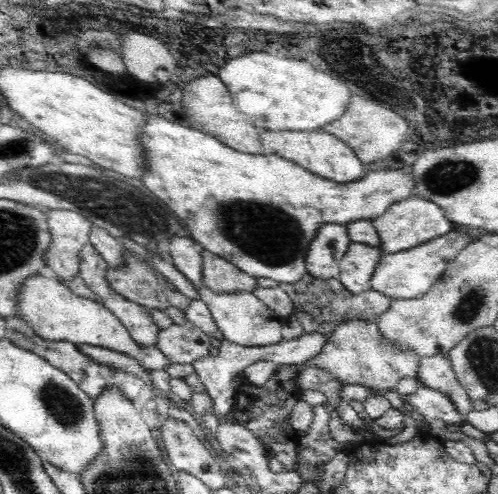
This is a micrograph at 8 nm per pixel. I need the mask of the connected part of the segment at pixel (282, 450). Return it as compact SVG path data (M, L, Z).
M280 364L276 373L272 374L258 389L255 384L244 379L237 387L236 403L233 409L238 425L258 438L264 445L268 457L280 461L287 474L296 470L299 456L297 446L300 437L295 433L291 422L293 408L300 397L301 388L297 385L299 372L296 365Z

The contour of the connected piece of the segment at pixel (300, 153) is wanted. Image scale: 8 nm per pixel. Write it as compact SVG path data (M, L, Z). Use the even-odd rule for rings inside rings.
M321 129L315 131L263 130L260 133L260 140L262 146L268 146L275 155L287 158L311 173L340 184L358 181L366 173L366 165L344 141Z

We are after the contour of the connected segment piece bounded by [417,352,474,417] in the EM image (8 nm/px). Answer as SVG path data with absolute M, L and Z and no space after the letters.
M447 352L422 357L417 379L425 387L448 394L464 417L472 412L474 400L470 399L468 391L460 384Z

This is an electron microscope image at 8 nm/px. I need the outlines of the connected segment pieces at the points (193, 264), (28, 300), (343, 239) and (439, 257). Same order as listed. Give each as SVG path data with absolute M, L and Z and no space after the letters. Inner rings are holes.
M174 236L170 240L168 258L174 266L194 284L199 286L202 282L202 255L196 248L198 244L192 238Z
M41 273L32 274L22 280L16 290L16 314L34 329L36 335L45 341L66 341L77 345L91 344L127 354L136 359L146 370L168 369L172 363L160 349L137 344L119 321L101 302L74 294L62 280L46 278Z
M328 224L321 228L318 237L306 255L307 272L316 278L336 278L340 274L340 259L348 250L346 225Z
M452 229L444 236L438 236L424 244L396 253L385 253L378 261L376 270L370 281L371 288L386 294L392 299L418 298L426 294L435 282L439 281L448 264L457 257L457 254L472 241L478 238L469 232Z

